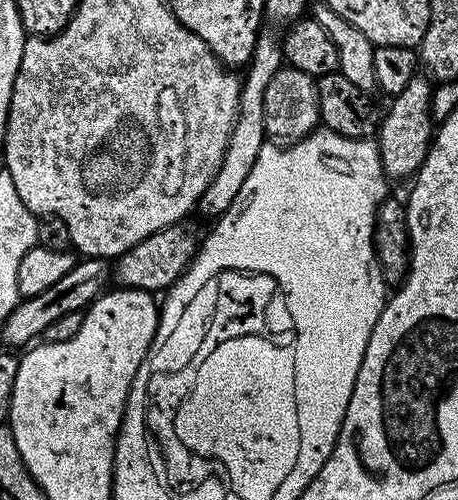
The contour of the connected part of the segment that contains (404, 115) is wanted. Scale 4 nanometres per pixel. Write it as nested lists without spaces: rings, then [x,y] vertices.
[[[417,74],[410,78],[406,90],[402,90],[397,96],[391,97],[392,104],[383,113],[378,129],[378,143],[380,146],[380,157],[384,167],[384,175],[389,181],[407,181],[415,177],[417,170],[422,166],[429,148],[432,147],[434,135],[434,121],[430,104],[432,102],[432,90],[434,84],[427,75]]]

